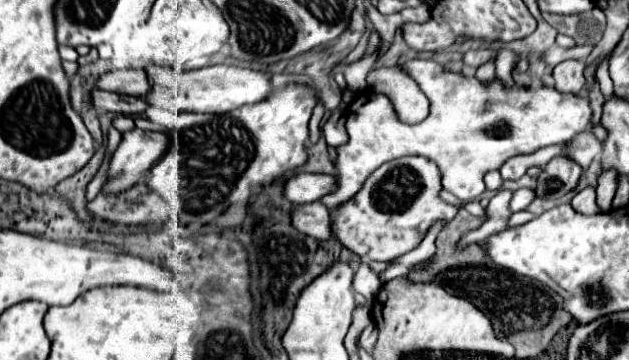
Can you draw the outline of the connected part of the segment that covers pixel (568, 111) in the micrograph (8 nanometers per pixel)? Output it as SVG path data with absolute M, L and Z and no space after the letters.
M411 60L403 66L429 98L429 116L419 124L403 124L385 94L373 90L357 94L347 106L345 116L349 140L337 148L333 162L337 188L321 198L329 210L349 200L377 166L401 156L425 156L433 160L443 174L445 190L463 202L475 200L485 192L485 172L499 170L507 158L567 142L591 122L589 98L561 94L553 86L523 88L515 84L507 90L499 78L485 84L475 76L451 72L433 60Z

